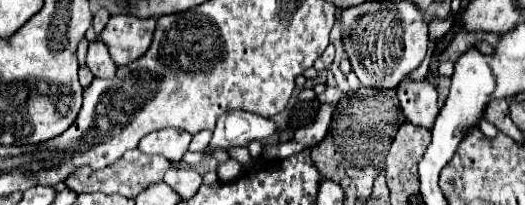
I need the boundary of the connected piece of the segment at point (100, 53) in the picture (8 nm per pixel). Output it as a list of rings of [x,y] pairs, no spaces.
[[[102,40],[90,42],[86,66],[90,68],[90,72],[96,78],[114,78],[116,76],[116,64],[112,62],[112,58],[108,54],[108,48],[104,46]]]

